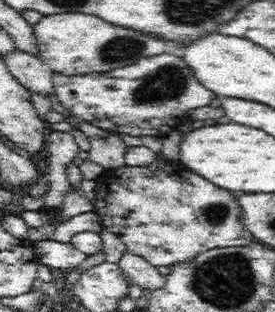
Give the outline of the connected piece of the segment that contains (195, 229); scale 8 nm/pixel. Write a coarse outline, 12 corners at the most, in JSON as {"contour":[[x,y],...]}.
{"contour":[[157,157],[93,211],[156,267],[255,241],[230,190]]}

